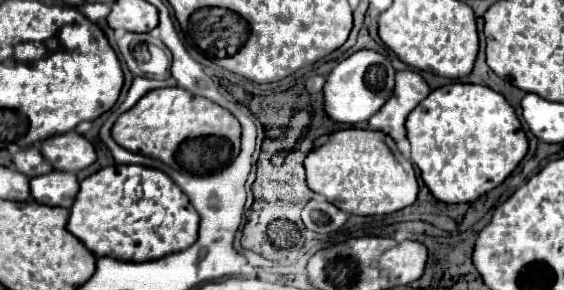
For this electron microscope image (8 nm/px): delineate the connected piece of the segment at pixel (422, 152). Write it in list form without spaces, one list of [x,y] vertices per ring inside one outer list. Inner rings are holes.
[[[446,84],[428,94],[406,120],[408,140],[412,146],[412,162],[420,168],[420,176],[432,196],[446,204],[474,202],[482,194],[500,186],[526,156],[528,140],[522,132],[520,120],[506,98],[480,84]]]

